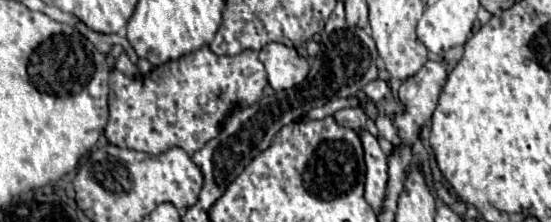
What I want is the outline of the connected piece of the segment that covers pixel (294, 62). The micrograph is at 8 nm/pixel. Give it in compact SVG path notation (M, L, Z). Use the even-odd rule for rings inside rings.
M268 43L260 49L258 59L264 63L268 73L268 83L274 91L290 89L302 83L308 75L308 61L298 55L294 47L282 43Z

